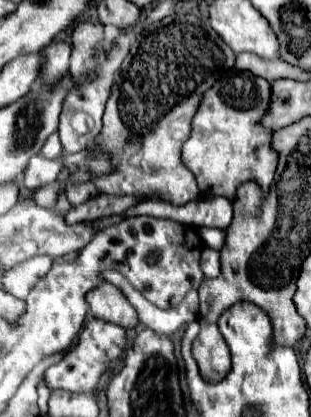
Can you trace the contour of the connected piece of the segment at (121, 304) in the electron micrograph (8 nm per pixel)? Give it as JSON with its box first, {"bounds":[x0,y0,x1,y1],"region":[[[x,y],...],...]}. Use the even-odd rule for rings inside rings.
{"bounds":[87,282,139,330],"region":[[[105,282],[97,290],[89,292],[87,294],[87,304],[89,304],[93,316],[99,318],[99,320],[117,324],[125,330],[131,330],[139,324],[137,312],[133,310],[133,306],[125,298],[125,294],[109,282]]]}

